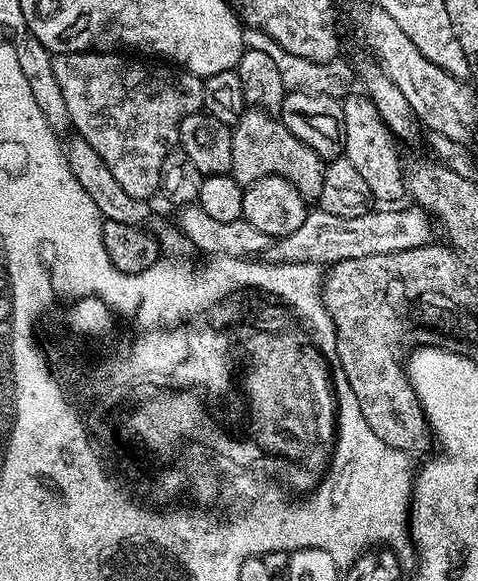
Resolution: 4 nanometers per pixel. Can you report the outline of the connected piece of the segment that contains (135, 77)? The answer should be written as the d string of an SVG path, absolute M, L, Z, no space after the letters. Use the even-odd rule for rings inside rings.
M121 52L97 53L53 54L55 80L59 80L59 89L63 91L72 129L103 156L103 164L111 168L115 180L123 184L130 196L152 199L161 184L161 162L174 149L181 133L181 122L203 107L203 81L196 74L169 64L154 64L149 60L136 62L133 58L124 58Z

